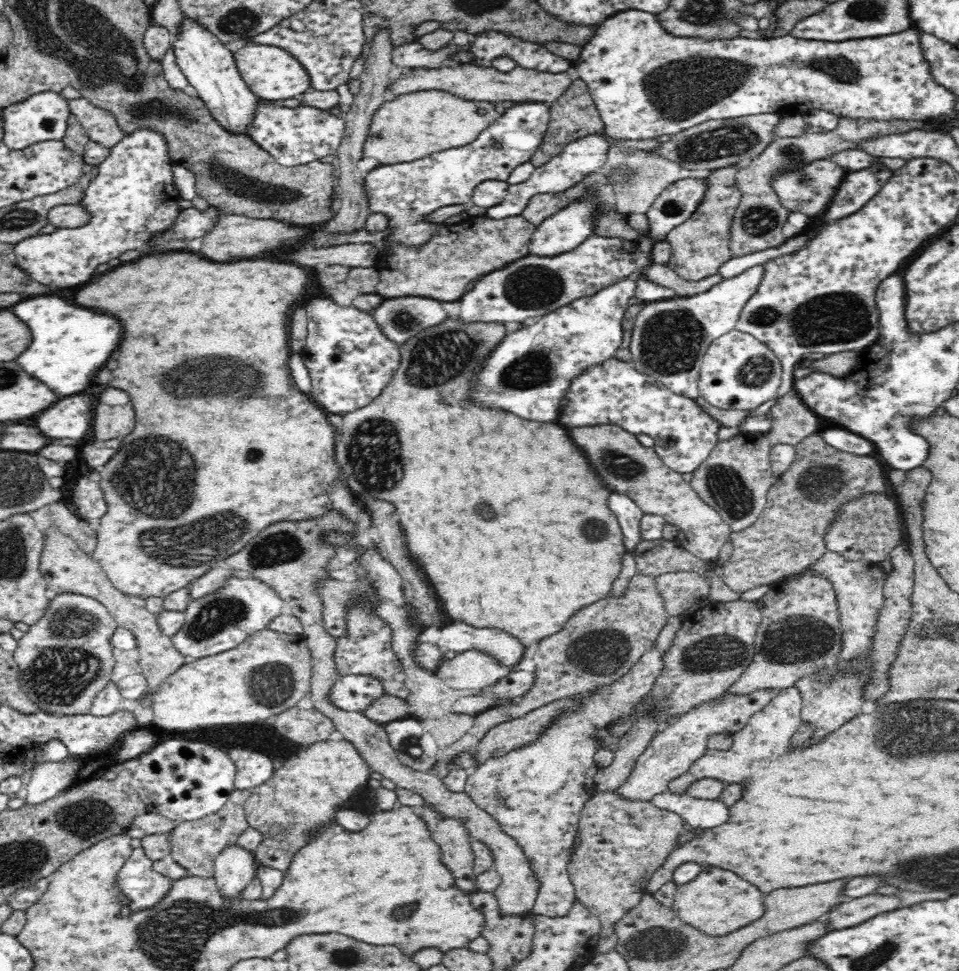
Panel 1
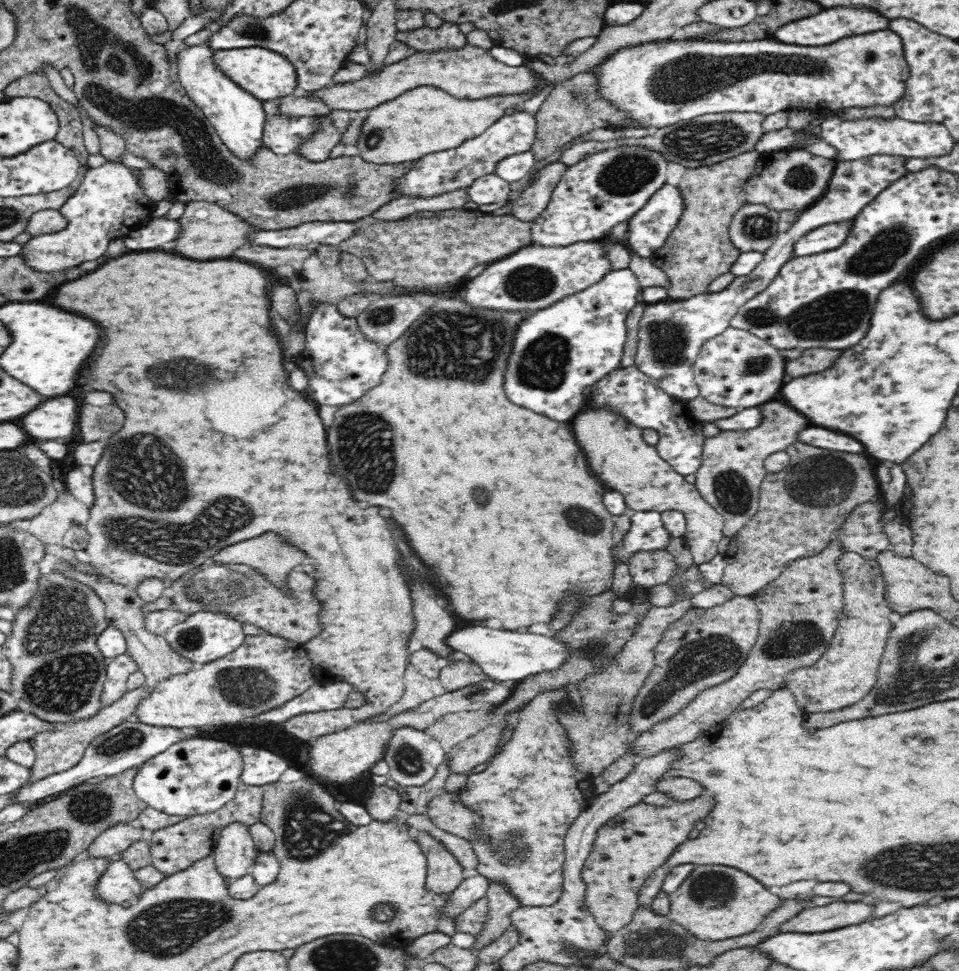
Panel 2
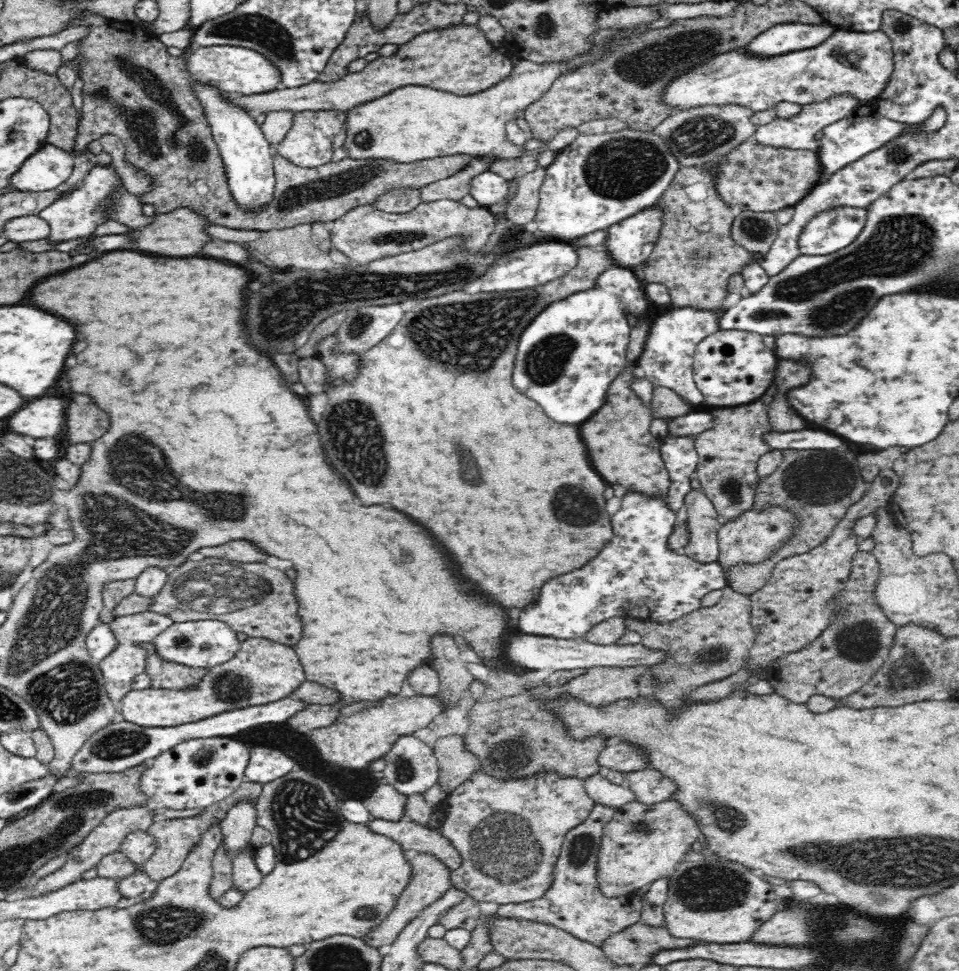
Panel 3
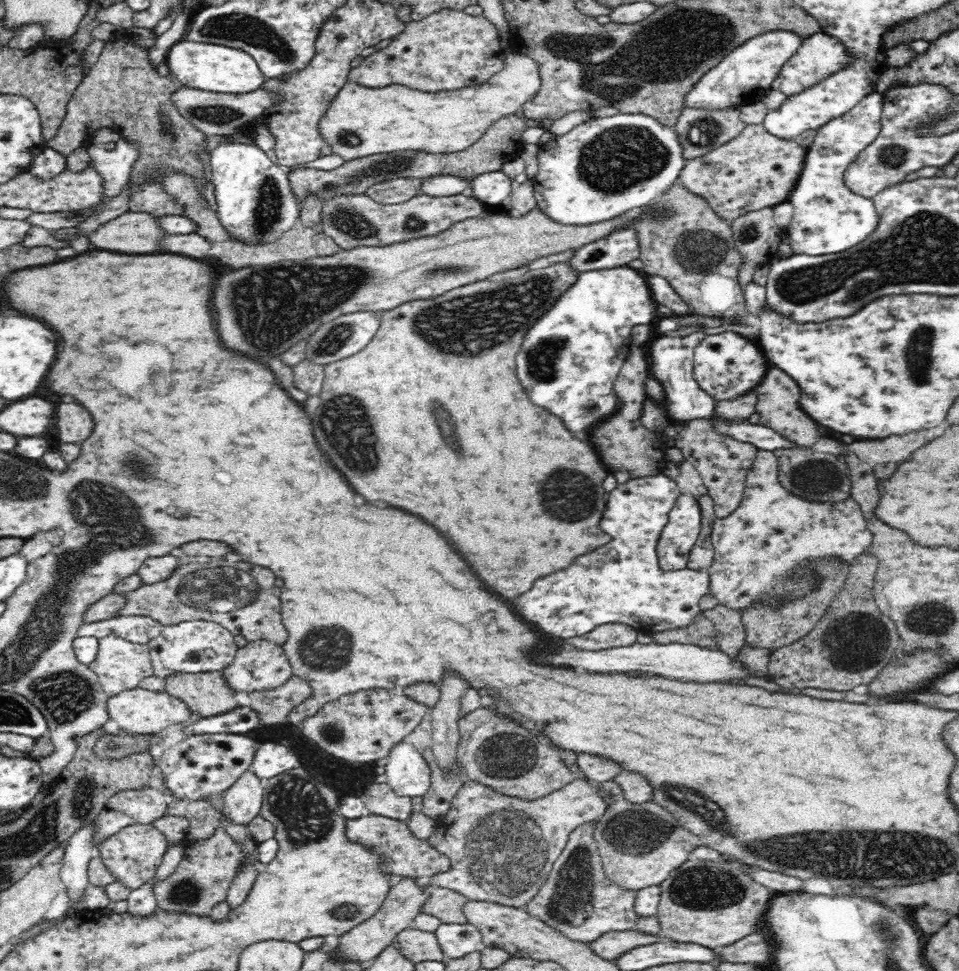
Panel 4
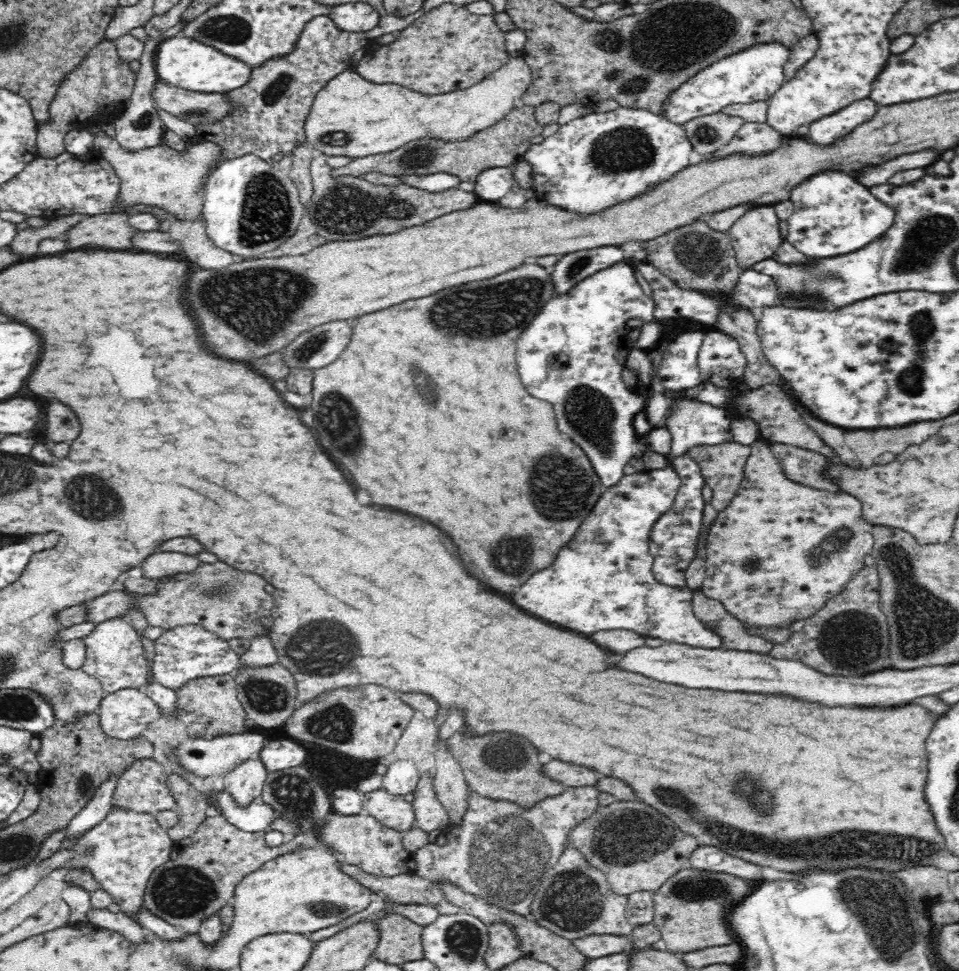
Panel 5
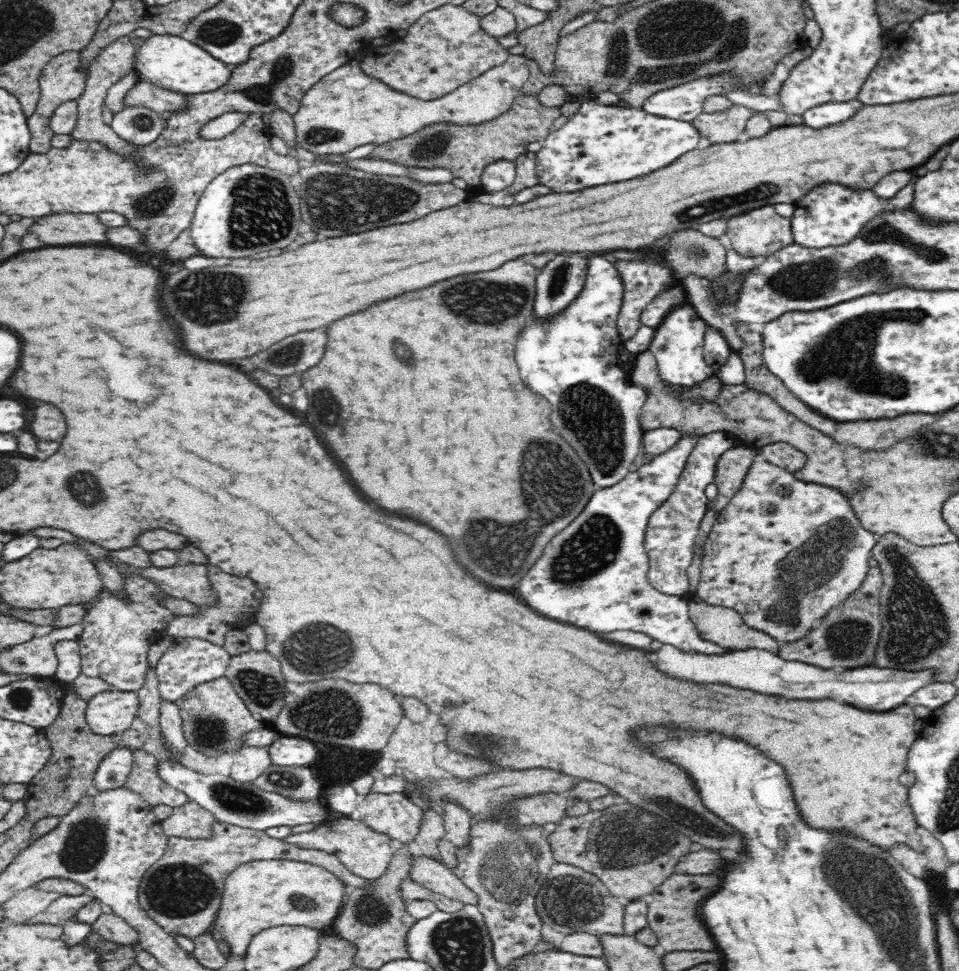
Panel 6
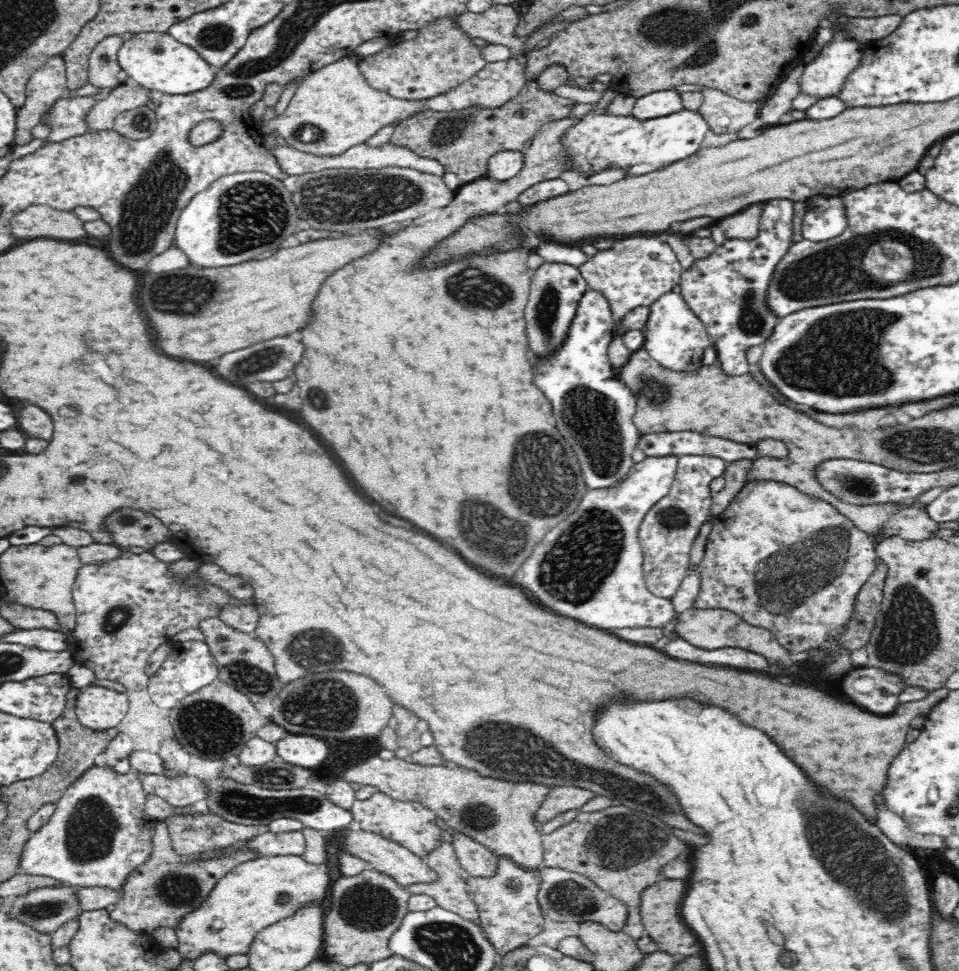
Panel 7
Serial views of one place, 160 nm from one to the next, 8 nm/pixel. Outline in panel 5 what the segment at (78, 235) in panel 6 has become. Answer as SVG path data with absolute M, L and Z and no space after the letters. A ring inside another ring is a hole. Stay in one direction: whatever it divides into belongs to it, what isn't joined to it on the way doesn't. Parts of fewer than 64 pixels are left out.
M127 212L107 213L82 220L63 238L72 248L100 246L112 250L130 250L134 248L132 239L138 231L130 224L130 214Z

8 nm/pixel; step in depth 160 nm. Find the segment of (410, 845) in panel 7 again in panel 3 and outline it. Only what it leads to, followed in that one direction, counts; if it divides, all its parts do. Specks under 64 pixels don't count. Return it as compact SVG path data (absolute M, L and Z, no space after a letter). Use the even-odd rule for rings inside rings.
M380 784L371 793L370 798L363 800L364 806L373 819L396 822L404 818L407 797L398 792L391 784Z

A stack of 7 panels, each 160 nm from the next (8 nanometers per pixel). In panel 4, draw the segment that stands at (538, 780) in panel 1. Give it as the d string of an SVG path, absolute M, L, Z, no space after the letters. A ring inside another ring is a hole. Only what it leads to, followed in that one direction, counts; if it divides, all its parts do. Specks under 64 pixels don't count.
M466 779L452 800L446 816L437 817L437 826L444 828L444 844L434 844L434 832L428 843L451 858L448 872L440 872L426 879L427 884L449 888L470 901L486 901L504 906L523 907L541 890L552 870L554 861L564 850L569 834L588 822L599 819L607 811L605 801L598 794L598 785L574 779L566 787L535 800L521 800L496 792L492 786Z

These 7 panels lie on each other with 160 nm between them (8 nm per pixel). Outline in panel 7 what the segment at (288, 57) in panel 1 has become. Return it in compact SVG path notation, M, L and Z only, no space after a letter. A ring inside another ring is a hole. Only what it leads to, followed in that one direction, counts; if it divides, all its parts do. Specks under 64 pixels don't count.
M134 33L118 51L118 62L137 84L164 95L189 95L208 88L216 78L213 68L188 44L178 42L170 33Z

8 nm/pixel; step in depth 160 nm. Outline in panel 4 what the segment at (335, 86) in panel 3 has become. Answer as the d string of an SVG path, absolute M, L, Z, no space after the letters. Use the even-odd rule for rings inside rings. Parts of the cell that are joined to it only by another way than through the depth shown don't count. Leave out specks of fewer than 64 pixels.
M444 9L424 20L408 21L404 32L384 50L376 51L351 68L346 78L366 88L384 88L393 84L422 92L457 91L484 84L505 65L506 51L498 45L498 31L482 15L468 16L464 11ZM182 87L171 96L178 110L186 120L192 121L193 125L209 135L221 137L236 135L242 132L243 126L248 121L254 120L270 107L275 107L283 101L279 92L272 92L260 87L254 92L244 94L224 94L219 92L199 91L195 88Z

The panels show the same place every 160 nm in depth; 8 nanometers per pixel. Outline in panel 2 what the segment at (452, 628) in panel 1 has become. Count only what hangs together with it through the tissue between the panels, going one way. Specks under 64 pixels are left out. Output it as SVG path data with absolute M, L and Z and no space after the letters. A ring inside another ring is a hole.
M465 626L450 632L446 644L453 650L460 650L470 656L471 660L482 668L492 681L520 682L528 676L539 674L546 670L556 670L568 658L568 649L564 643L534 633L510 632L510 630L494 630L486 626Z

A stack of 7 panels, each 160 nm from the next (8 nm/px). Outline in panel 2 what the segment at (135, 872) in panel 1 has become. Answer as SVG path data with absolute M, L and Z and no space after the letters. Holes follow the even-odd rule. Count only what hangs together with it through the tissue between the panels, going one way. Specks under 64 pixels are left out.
M124 859L112 861L109 869L97 882L97 896L106 902L122 904L136 901L150 888L150 883L139 880Z

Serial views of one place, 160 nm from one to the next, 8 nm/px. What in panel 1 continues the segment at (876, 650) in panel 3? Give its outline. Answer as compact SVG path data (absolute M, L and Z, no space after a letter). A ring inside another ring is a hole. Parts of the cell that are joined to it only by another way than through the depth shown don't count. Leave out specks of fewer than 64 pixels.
M827 550L816 562L812 562L810 566L806 566L804 570L800 572L794 572L782 579L783 582L786 580L794 580L803 577L806 573L808 575L820 575L834 587L834 593L836 593L836 604L839 612L839 623L842 631L842 650L837 656L838 661L844 663L846 660L853 660L854 658L860 658L864 656L868 650L870 650L870 644L872 644L872 638L874 638L874 628L876 628L876 618L878 618L878 610L882 608L882 602L884 602L883 586L887 582L887 573L882 571L878 564L869 563L866 561L851 561L839 555L838 553ZM838 674L838 678L832 684L821 684L815 680L814 675L806 676L795 685L801 693L803 705L801 708L801 723L810 726L813 729L814 744L818 740L826 740L832 732L838 731L850 719L853 719L862 710L863 685L865 678L859 674Z

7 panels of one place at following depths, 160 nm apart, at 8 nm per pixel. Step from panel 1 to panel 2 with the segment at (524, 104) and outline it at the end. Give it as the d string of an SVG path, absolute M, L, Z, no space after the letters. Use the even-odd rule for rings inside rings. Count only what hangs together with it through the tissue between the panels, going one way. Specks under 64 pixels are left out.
M525 110L506 114L488 127L486 132L466 140L458 148L433 152L414 161L414 166L408 172L404 172L402 176L394 180L395 198L393 200L400 200L400 198L430 200L442 194L468 189L477 178L495 173L498 163L507 156L530 151L536 135L535 114Z

